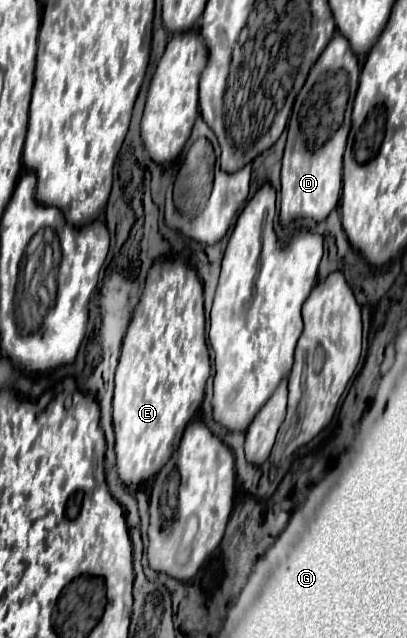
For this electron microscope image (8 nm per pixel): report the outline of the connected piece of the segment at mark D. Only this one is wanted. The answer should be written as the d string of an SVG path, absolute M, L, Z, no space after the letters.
M336 33L312 65L306 83L296 95L288 121L288 143L282 157L282 223L290 223L300 217L324 221L328 213L336 209L342 189L342 155L350 129L348 113L354 91L358 89L358 75L358 55L350 49L350 43Z

